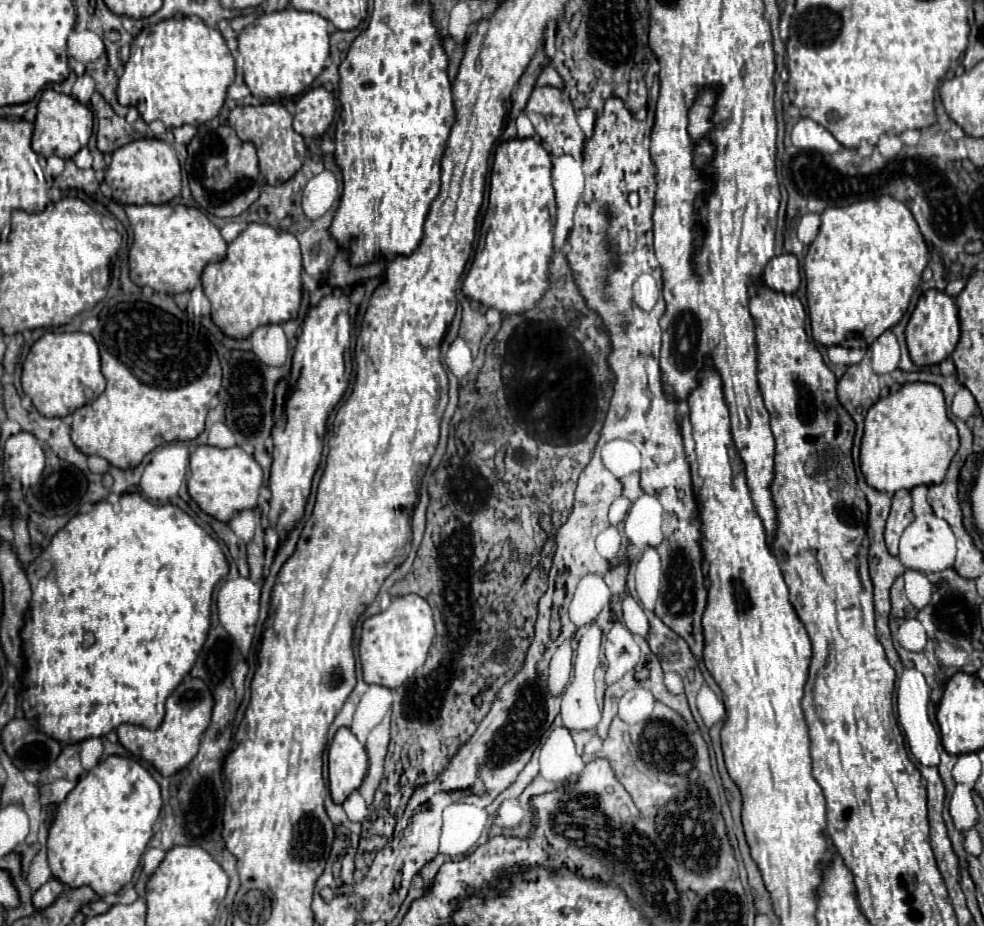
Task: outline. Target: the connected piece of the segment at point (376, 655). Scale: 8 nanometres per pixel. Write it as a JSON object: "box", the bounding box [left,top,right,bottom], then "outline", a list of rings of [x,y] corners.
{"box":[359,593,435,689],"outline":[[[415,593],[395,597],[387,611],[377,613],[365,619],[363,623],[361,645],[359,645],[363,679],[367,683],[383,685],[389,689],[403,685],[425,663],[433,637],[435,637],[435,625],[429,603]]]}

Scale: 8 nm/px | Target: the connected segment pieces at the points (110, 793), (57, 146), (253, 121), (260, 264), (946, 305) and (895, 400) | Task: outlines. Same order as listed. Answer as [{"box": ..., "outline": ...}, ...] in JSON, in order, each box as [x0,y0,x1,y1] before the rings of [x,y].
[{"box":[47,755,161,897],"outline":[[[109,755],[87,771],[55,809],[47,839],[53,877],[69,887],[89,885],[99,897],[121,891],[133,879],[159,811],[161,789],[151,773],[135,759]]]},{"box":[33,89,93,159],"outline":[[[45,89],[41,101],[37,105],[37,119],[35,119],[35,133],[33,133],[33,151],[51,157],[57,155],[61,159],[71,159],[81,147],[87,145],[93,131],[93,113],[87,105],[73,101],[73,97],[65,93],[57,93],[53,89]]]},{"box":[229,103,307,185],"outline":[[[263,103],[257,107],[235,107],[229,113],[229,125],[237,131],[241,141],[251,141],[257,149],[259,157],[259,171],[265,177],[269,185],[279,185],[287,179],[291,179],[303,165],[303,159],[307,155],[307,147],[303,143],[303,137],[293,131],[291,127],[293,117],[283,105],[277,103]]]},{"box":[203,223,301,339],"outline":[[[251,223],[229,243],[227,257],[203,271],[203,291],[211,301],[213,323],[231,339],[249,337],[259,325],[297,319],[301,307],[301,249],[295,235]]]},{"box":[905,289,959,367],"outline":[[[937,289],[925,291],[919,297],[915,311],[911,313],[911,319],[905,329],[905,337],[907,337],[907,349],[911,355],[911,361],[915,365],[927,367],[947,359],[959,341],[959,317],[957,317],[955,301],[943,291],[937,291]]]},{"box":[859,383,957,495],"outline":[[[907,383],[889,397],[879,399],[867,411],[859,467],[867,485],[893,495],[899,489],[937,485],[943,481],[957,449],[957,429],[947,417],[941,389],[931,383]]]}]

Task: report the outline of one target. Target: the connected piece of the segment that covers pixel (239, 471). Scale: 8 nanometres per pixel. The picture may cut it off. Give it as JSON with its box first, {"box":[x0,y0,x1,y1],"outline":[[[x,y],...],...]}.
{"box":[187,445,263,523],"outline":[[[201,445],[191,455],[189,469],[191,469],[191,475],[187,481],[189,495],[211,517],[227,523],[233,517],[233,513],[257,507],[263,471],[259,463],[253,459],[253,455],[247,455],[241,447],[235,445],[229,449],[219,449],[211,445]]]}

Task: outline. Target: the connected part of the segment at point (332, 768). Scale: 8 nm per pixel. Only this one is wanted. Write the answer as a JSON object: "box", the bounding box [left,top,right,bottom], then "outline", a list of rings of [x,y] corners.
{"box":[329,729,367,805],"outline":[[[339,729],[329,745],[329,789],[337,805],[359,789],[365,771],[367,751],[363,743],[357,741],[351,729]]]}

